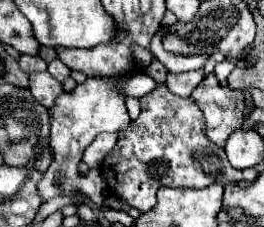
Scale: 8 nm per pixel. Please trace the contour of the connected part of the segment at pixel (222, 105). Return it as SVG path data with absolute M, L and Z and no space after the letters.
M214 74L206 76L192 92L192 100L200 106L206 118L206 134L216 146L224 146L232 130L242 128L244 122L244 93L220 86Z

